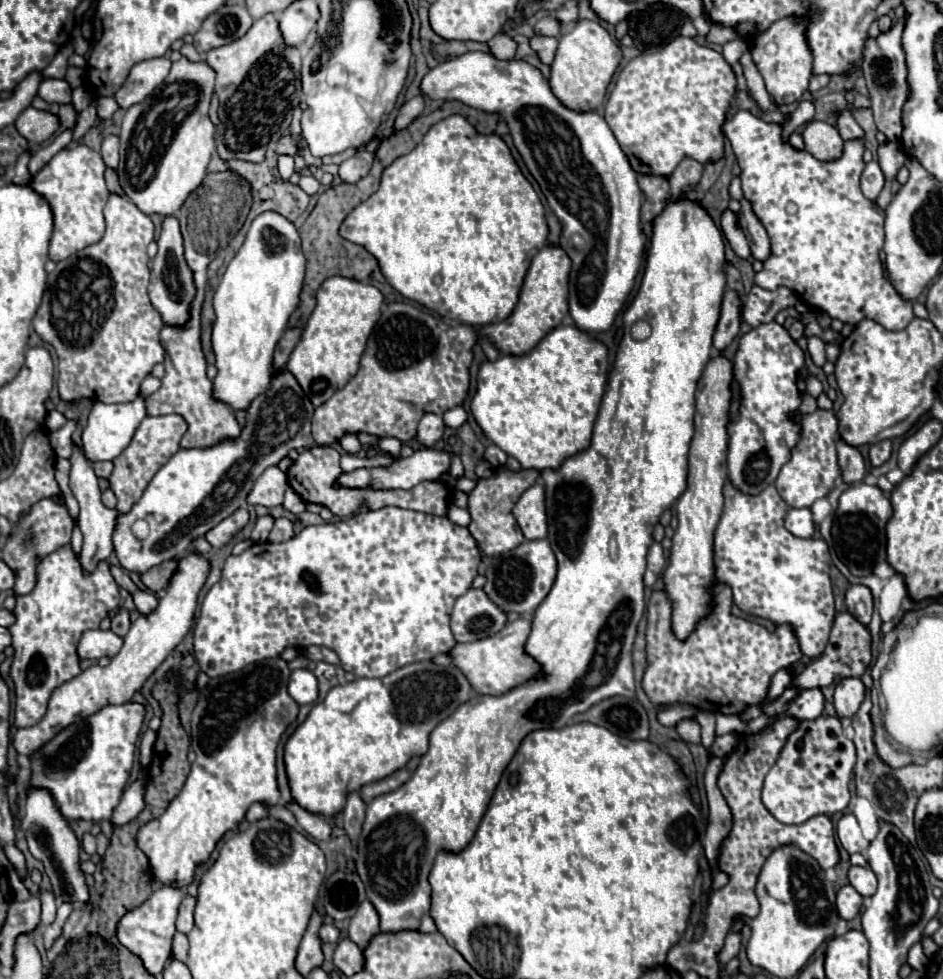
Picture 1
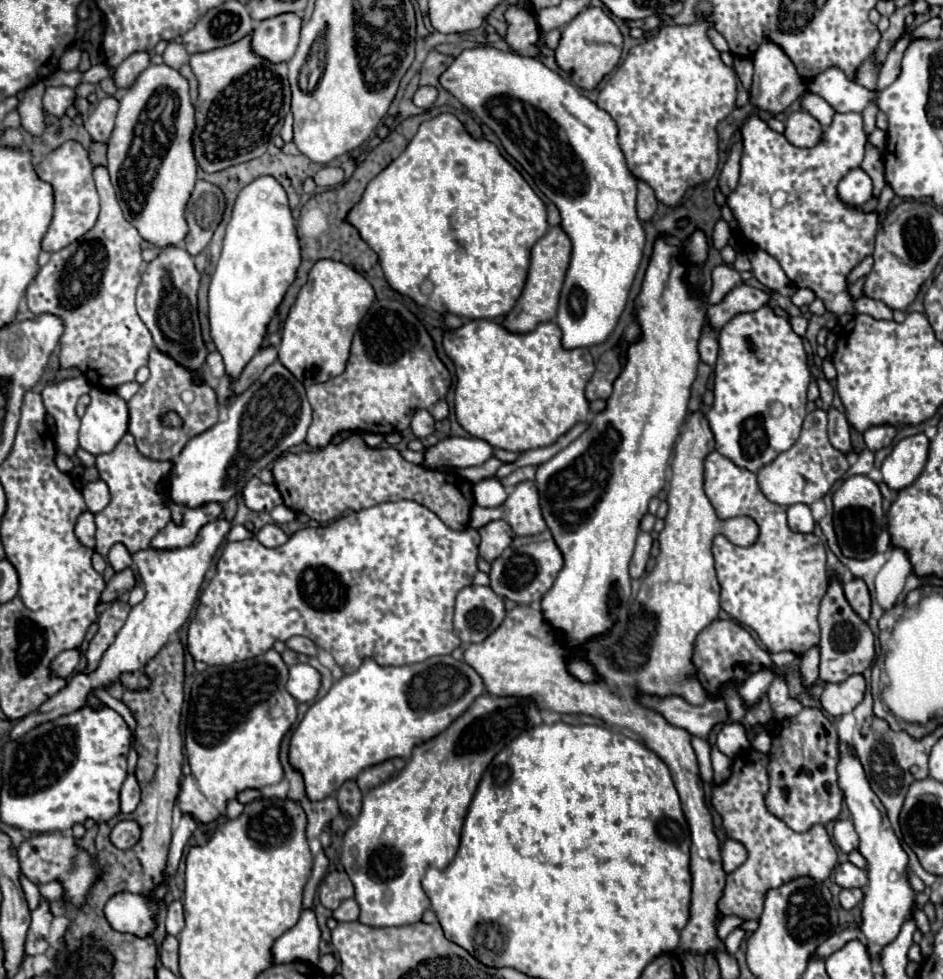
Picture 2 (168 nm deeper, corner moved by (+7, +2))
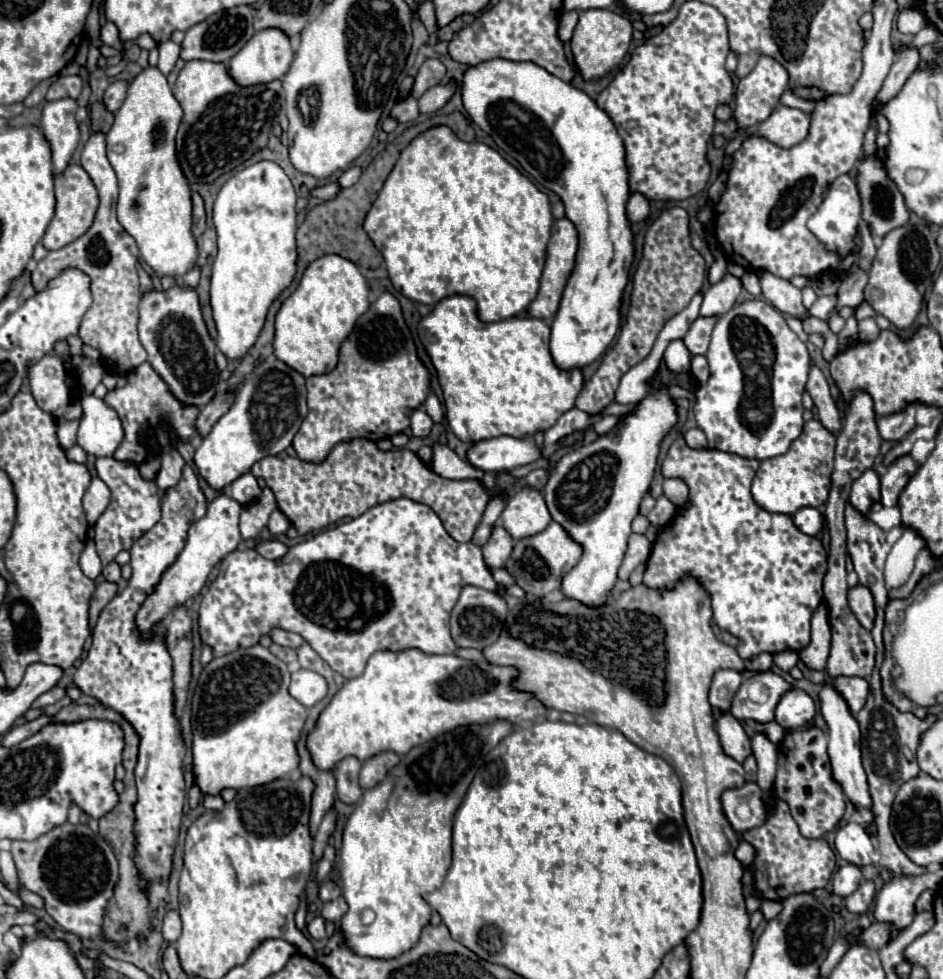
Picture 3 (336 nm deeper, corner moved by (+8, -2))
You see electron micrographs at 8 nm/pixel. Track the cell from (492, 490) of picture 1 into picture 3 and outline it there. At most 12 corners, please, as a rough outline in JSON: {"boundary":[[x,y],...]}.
{"boundary":[[494,528],[482,548],[488,568],[504,568],[514,546],[504,528]]}

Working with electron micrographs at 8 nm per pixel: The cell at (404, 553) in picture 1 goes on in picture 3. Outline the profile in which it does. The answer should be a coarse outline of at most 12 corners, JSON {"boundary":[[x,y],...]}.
{"boundary":[[410,498],[230,552],[200,604],[216,656],[284,628],[344,678],[454,654],[482,548]]}

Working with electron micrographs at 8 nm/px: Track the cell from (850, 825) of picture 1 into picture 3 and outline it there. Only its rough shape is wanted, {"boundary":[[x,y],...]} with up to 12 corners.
{"boundary":[[860,824],[836,832],[836,850],[846,862],[872,864],[876,848]]}

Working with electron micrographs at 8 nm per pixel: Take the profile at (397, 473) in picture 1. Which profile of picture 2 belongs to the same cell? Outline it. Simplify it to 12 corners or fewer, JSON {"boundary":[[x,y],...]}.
{"boundary":[[451,436],[425,448],[431,470],[481,466],[485,440]]}

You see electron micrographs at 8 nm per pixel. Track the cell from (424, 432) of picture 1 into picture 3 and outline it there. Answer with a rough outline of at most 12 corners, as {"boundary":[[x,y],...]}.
{"boundary":[[422,408],[412,412],[412,434],[430,434],[432,418]]}

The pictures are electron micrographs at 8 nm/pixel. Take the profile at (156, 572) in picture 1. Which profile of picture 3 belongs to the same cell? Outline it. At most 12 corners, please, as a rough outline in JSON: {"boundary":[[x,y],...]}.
{"boundary":[[106,580],[96,586],[90,602],[90,628],[100,610],[116,596],[118,586]]}

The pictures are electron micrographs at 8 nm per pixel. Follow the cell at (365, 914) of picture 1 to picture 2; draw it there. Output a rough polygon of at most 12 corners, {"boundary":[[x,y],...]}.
{"boundary":[[343,900],[333,912],[339,922],[357,922],[359,904]]}

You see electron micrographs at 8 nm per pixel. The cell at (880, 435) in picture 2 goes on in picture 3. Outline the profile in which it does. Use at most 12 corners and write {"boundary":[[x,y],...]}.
{"boundary":[[918,404],[882,416],[878,430],[884,440],[902,440],[914,426]]}

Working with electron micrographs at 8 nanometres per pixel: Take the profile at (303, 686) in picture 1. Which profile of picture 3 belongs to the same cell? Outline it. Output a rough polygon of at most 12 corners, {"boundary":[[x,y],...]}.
{"boundary":[[312,672],[292,674],[290,694],[314,706],[328,694],[326,680]]}

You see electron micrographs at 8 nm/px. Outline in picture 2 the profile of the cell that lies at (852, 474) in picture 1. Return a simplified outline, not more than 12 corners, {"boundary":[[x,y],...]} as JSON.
{"boundary":[[829,408],[829,442],[851,454],[849,422],[845,414]]}

